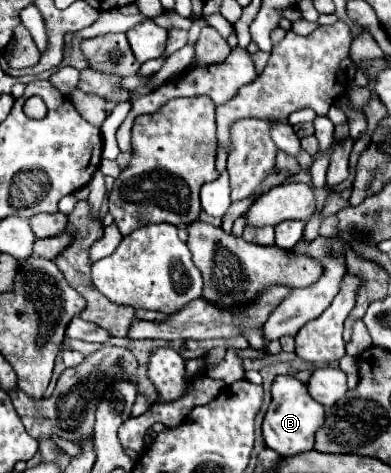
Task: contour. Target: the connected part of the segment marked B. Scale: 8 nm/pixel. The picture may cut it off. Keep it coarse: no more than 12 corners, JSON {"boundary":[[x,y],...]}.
{"boundary":[[276,377],[262,423],[280,457],[312,451],[324,407],[296,377]]}

